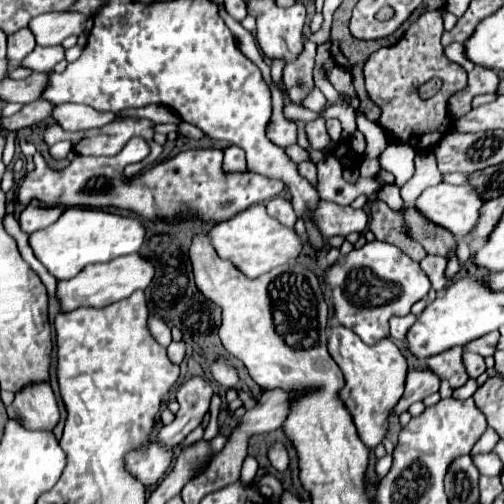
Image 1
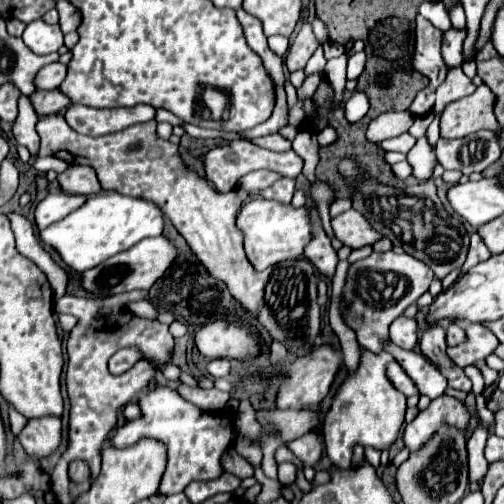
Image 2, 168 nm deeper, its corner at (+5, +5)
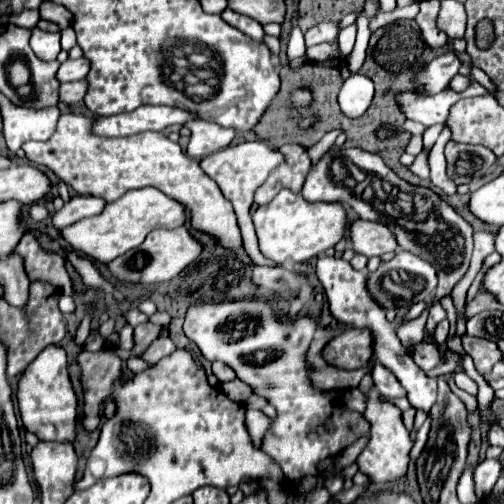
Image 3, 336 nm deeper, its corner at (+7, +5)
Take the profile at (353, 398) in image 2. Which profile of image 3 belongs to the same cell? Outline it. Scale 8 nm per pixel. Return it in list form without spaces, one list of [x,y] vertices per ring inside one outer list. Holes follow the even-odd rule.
[[[372,388],[368,394],[368,408],[364,412],[364,418],[370,422],[370,442],[366,450],[358,456],[360,470],[370,478],[372,484],[386,484],[386,482],[396,482],[406,476],[408,462],[410,462],[410,450],[412,450],[412,438],[410,432],[406,430],[402,422],[402,412],[390,404],[390,402],[380,402],[380,394],[376,388]]]

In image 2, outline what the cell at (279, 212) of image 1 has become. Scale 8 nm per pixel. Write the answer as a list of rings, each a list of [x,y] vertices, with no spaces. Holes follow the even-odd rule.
[[[282,178],[282,180],[274,182],[270,188],[258,192],[258,194],[262,194],[264,198],[272,198],[280,204],[290,204],[292,194],[294,194],[294,180],[292,178]]]

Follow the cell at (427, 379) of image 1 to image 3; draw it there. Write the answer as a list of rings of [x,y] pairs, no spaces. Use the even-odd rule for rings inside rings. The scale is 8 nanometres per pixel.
[[[378,362],[374,366],[374,370],[372,370],[372,378],[374,378],[376,390],[382,396],[386,396],[386,398],[402,398],[402,396],[406,396],[406,392],[402,388],[402,384],[398,382],[398,378]]]

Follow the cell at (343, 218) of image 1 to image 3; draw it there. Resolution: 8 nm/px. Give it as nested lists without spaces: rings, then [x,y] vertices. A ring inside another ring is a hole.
[[[366,220],[352,222],[350,238],[352,238],[354,252],[364,254],[368,258],[398,250],[398,242],[394,234],[388,230],[388,226],[380,222],[366,222]]]

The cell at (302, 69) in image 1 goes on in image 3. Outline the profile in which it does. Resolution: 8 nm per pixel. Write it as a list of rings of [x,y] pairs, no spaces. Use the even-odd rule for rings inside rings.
[[[320,22],[306,32],[306,46],[316,46],[322,42],[332,42],[338,38],[340,24],[338,22]]]

